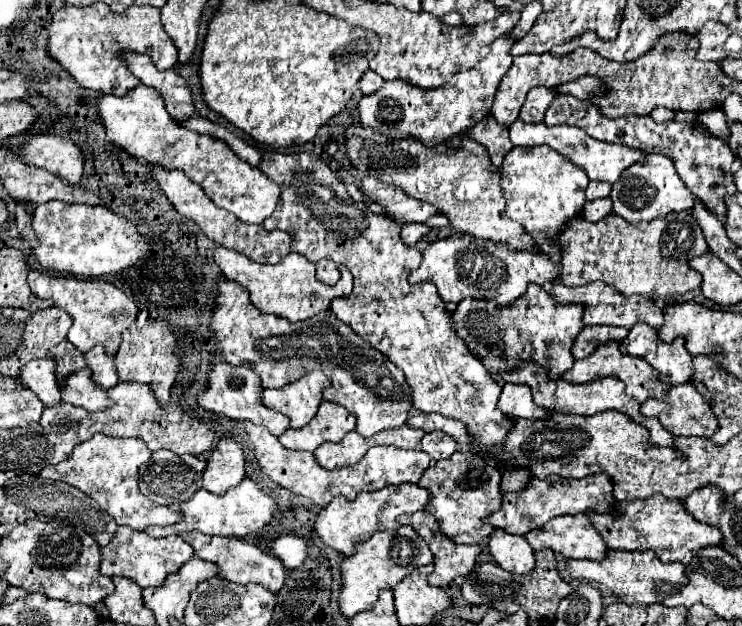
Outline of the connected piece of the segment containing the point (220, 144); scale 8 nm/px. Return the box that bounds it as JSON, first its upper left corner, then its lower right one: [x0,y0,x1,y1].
[95,84,281,224]

